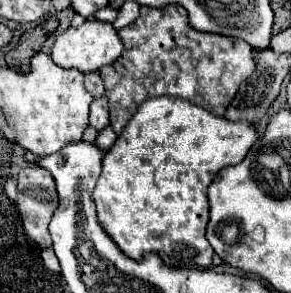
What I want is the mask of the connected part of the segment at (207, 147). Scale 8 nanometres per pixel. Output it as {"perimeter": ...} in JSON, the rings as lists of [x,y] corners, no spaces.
{"perimeter":[[[152,97],[144,101],[116,143],[104,155],[102,173],[94,187],[94,203],[100,225],[132,259],[140,259],[142,253],[150,253],[152,237],[158,237],[160,251],[170,257],[172,265],[210,267],[214,251],[204,237],[208,223],[206,189],[220,169],[240,163],[258,137],[256,125],[248,121],[228,121],[224,117],[214,117],[212,113],[194,113],[194,105],[178,97]]]}

